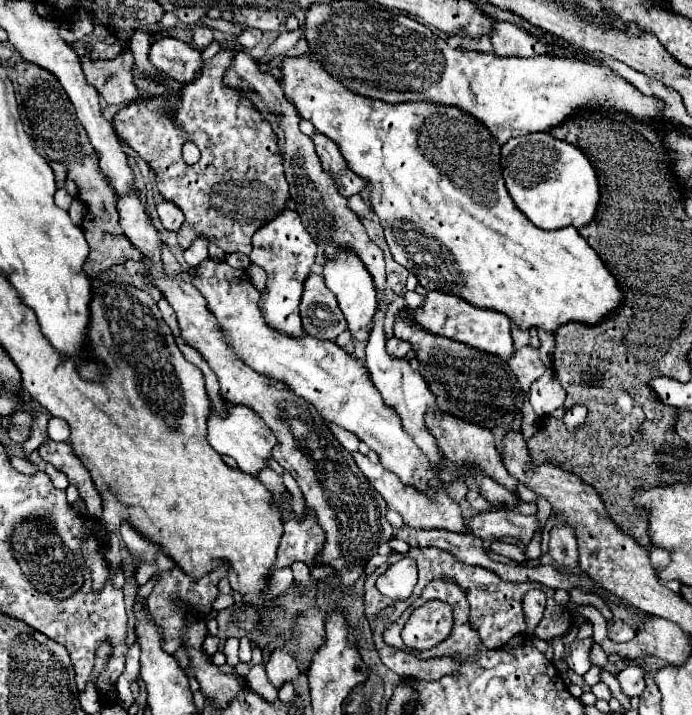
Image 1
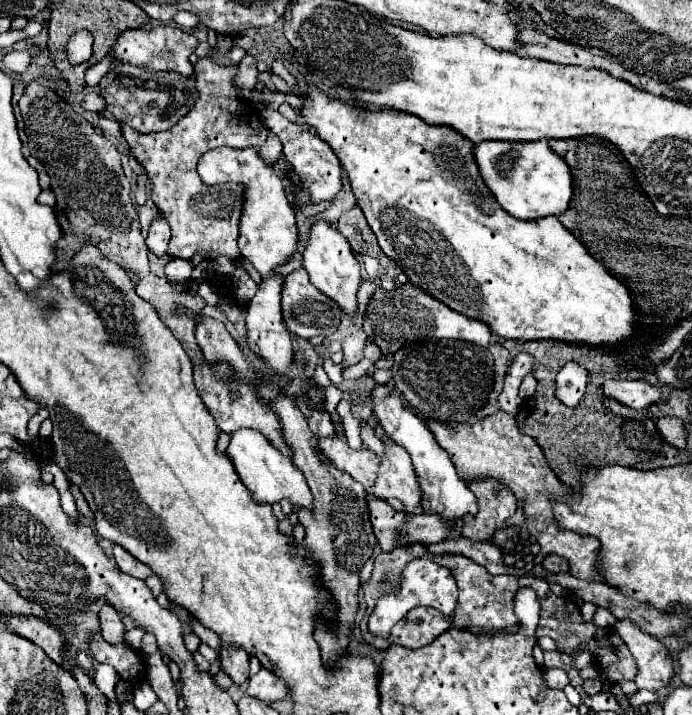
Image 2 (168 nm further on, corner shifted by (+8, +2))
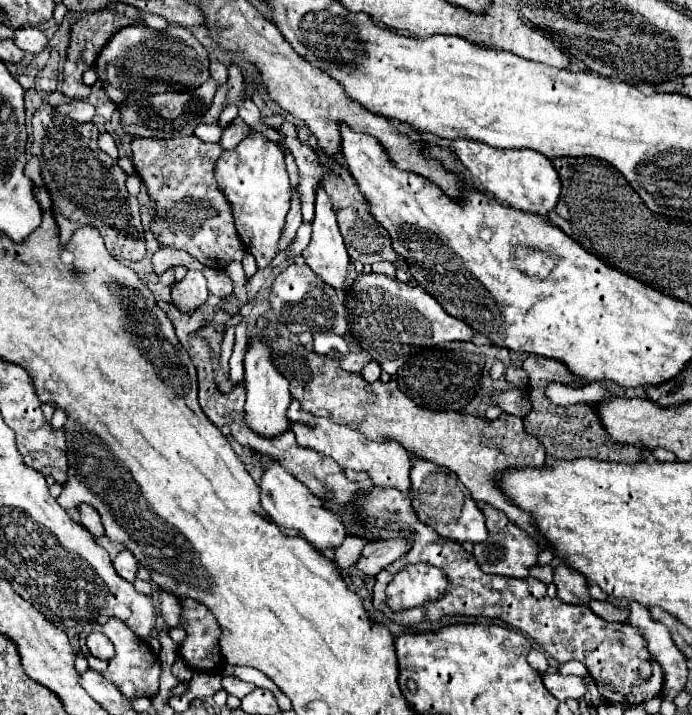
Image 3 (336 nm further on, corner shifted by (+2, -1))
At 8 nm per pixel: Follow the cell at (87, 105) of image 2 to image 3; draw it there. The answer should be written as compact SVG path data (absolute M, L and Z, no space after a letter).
M75 101L69 104L57 106L56 113L68 115L68 117L76 119L78 123L92 121L92 117L96 115L95 107L86 101Z

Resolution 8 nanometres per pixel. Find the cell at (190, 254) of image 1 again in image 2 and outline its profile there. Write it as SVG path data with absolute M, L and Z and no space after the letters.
M172 258L168 264L166 264L166 270L164 270L164 276L168 282L186 282L186 278L190 278L192 274L192 264L188 260L182 260L182 258Z

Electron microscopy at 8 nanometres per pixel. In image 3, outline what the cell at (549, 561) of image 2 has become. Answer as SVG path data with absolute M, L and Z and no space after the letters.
M564 563L554 569L554 585L558 589L558 597L564 603L574 603L574 605L590 603L586 577L582 573L576 573L576 569L572 569Z

